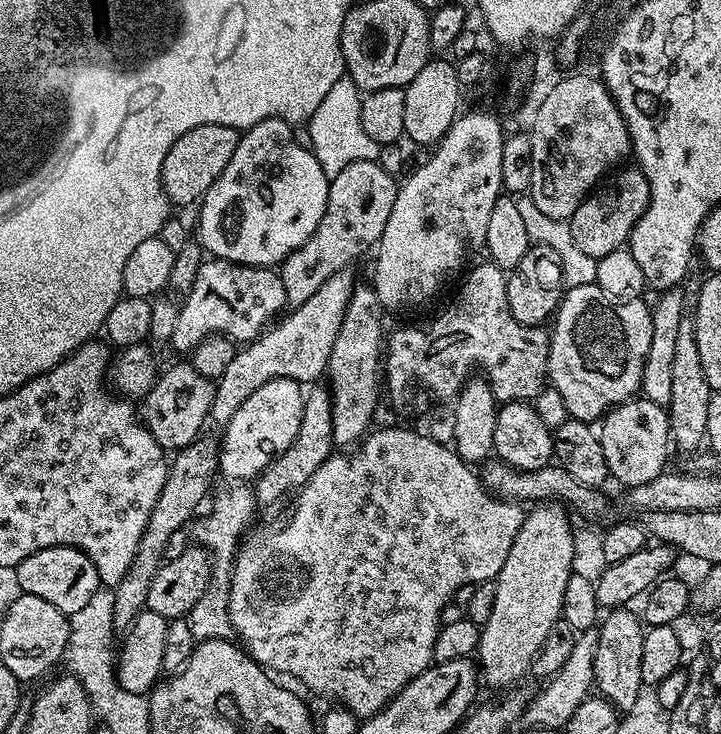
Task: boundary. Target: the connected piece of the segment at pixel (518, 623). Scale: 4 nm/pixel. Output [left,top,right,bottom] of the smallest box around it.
[478,502,576,689]

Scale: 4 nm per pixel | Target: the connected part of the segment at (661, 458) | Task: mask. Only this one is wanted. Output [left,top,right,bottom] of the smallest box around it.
[598,398,670,490]

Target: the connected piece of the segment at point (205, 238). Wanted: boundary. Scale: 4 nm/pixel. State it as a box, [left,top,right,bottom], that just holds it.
[198,116,330,268]

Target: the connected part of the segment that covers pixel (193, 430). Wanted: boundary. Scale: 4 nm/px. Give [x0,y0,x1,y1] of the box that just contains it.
[138,363,215,450]

